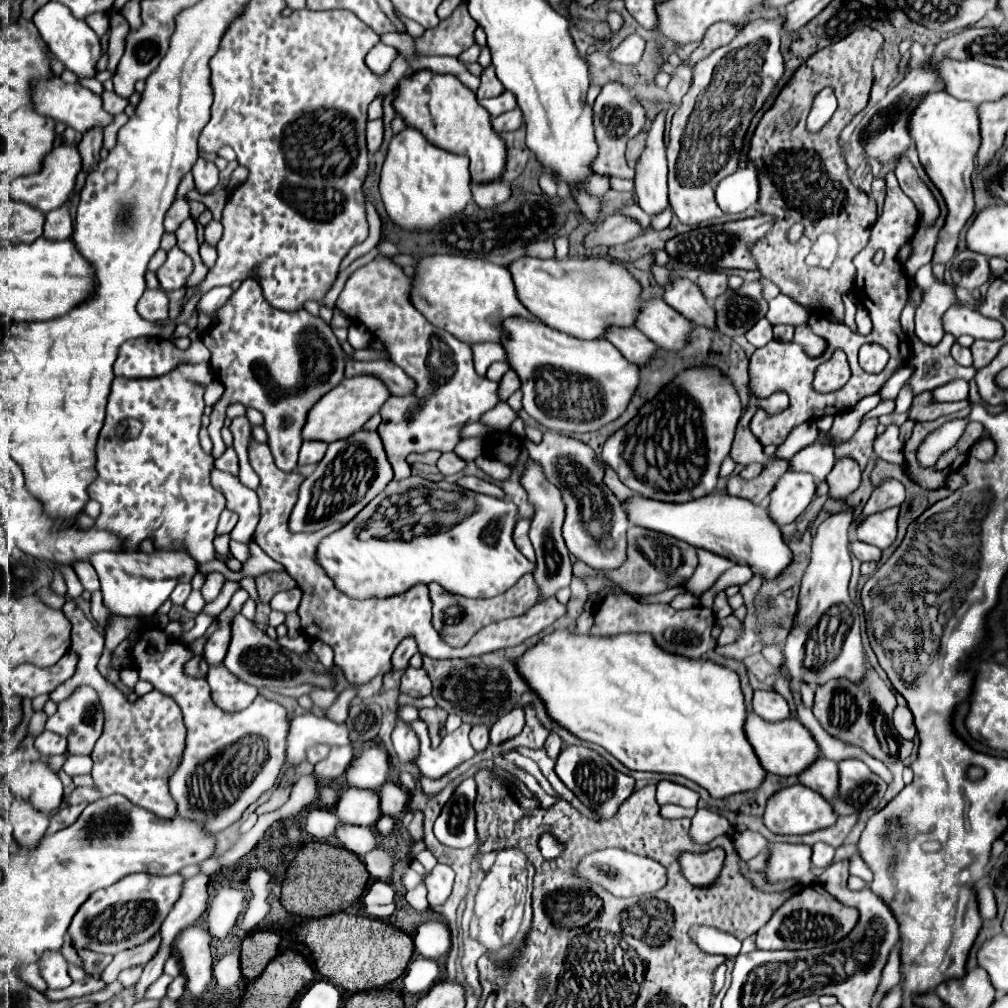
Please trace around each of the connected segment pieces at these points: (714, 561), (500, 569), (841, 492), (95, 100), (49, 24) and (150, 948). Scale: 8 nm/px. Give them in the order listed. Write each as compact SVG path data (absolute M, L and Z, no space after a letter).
M698 549L698 567L694 571L694 575L682 585L688 593L692 593L694 597L702 597L702 593L712 587L712 583L726 571L730 569L734 563L720 557L720 555L714 555L710 551L704 551L704 549Z
M414 479L408 481L392 481L388 485L388 489L378 495L360 515L356 515L344 529L332 533L330 537L326 537L320 547L318 547L318 563L326 569L326 573L332 577L332 581L336 583L336 587L340 591L344 591L346 595L354 597L354 599L366 599L366 597L390 597L390 595L398 595L408 591L412 585L416 583L430 583L436 581L440 583L446 591L454 593L454 595L464 595L464 597L496 597L500 593L504 593L506 589L510 589L524 573L534 571L534 563L530 563L514 545L512 539L512 527L516 527L516 519L518 519L518 507L512 501L504 501L504 499L496 499L496 497L488 497L488 495L474 495L474 505L476 511L466 517L464 521L438 531L438 533L430 533L430 535L418 535L410 541L404 539L380 539L380 537L372 537L362 541L360 539L360 531L364 527L364 523L376 513L376 509L380 507L380 503L384 499L390 499L394 495L404 495L408 493Z
M838 459L830 475L826 477L832 499L846 499L860 487L860 467L852 459Z
M60 79L36 83L34 91L32 91L32 101L34 101L34 109L40 115L52 117L54 121L62 121L80 133L84 133L92 127L108 127L108 123L112 123L112 115L108 111L104 111L104 107L102 107L102 97L92 93L90 89L82 87L80 83L68 85L68 83L62 83Z
M48 1L42 9L36 11L36 23L34 25L38 27L42 39L46 41L50 51L56 55L56 59L60 63L64 63L66 69L76 73L78 81L82 81L86 77L96 77L96 63L102 57L102 43L100 43L100 37L88 27L86 21L72 17L68 7L54 3L54 1Z
M156 933L154 939L150 939L150 943L142 943L140 947L132 947L128 951L116 953L114 961L104 969L100 979L106 981L106 983L116 981L116 977L122 969L134 967L134 965L140 965L140 963L148 963L148 959L152 959L152 955L156 955L158 947L160 947L160 933Z

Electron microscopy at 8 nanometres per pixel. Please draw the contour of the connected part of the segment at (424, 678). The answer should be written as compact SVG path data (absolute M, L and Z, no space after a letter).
M408 667L402 675L402 685L400 685L400 691L402 693L408 693L412 697L422 697L422 695L428 695L432 689L432 683L428 679L428 673L424 669L414 669L414 667Z

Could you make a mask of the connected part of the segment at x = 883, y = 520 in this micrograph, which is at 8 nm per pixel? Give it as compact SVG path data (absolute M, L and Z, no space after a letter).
M892 507L888 511L870 515L856 527L858 539L868 545L876 545L878 549L888 549L896 539L898 513L900 513L900 507Z

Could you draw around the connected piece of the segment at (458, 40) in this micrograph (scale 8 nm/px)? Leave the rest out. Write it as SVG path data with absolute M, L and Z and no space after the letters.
M460 5L448 19L440 21L434 29L428 29L422 39L416 39L416 53L458 57L474 45L476 27L478 25L470 17L466 5Z

